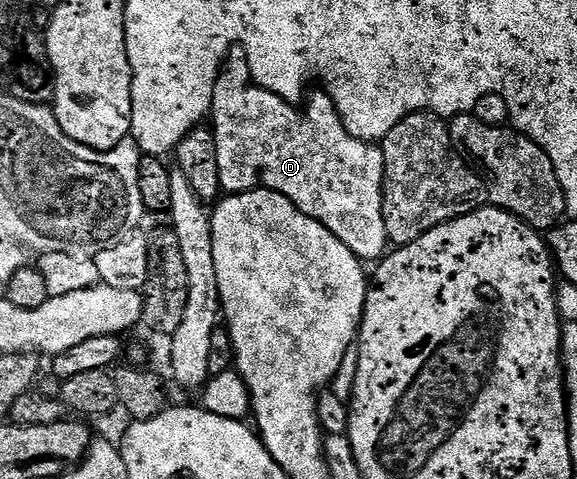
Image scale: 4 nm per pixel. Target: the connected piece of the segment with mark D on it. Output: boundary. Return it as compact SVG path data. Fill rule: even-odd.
M225 71L214 86L210 127L217 144L221 189L228 194L249 192L259 187L274 190L290 198L302 214L322 222L322 226L326 226L326 230L338 237L361 261L379 261L390 244L384 221L383 147L350 135L327 92L313 91L303 105L303 116L297 105L289 104L278 94L251 83L249 77L241 72Z

